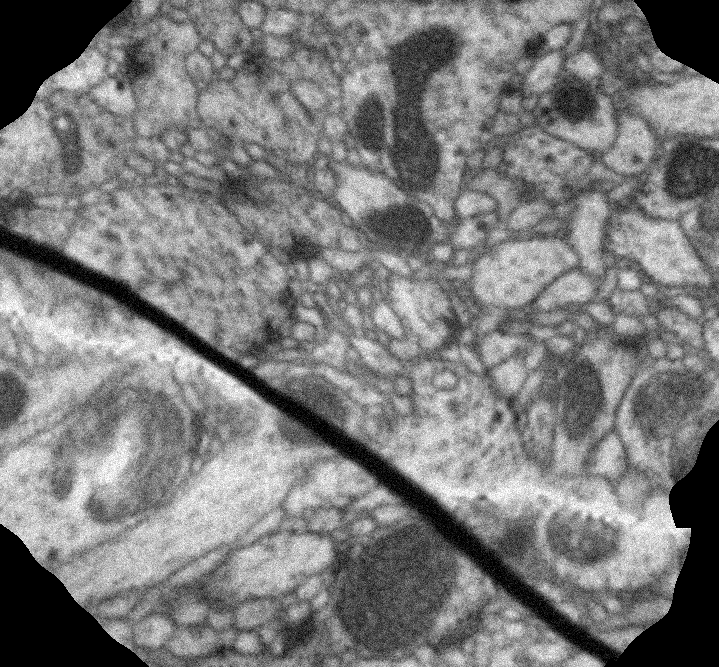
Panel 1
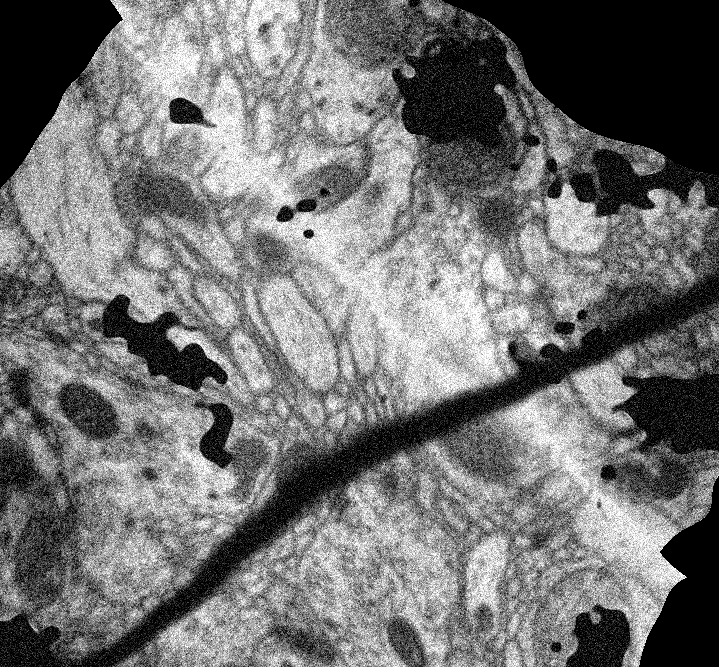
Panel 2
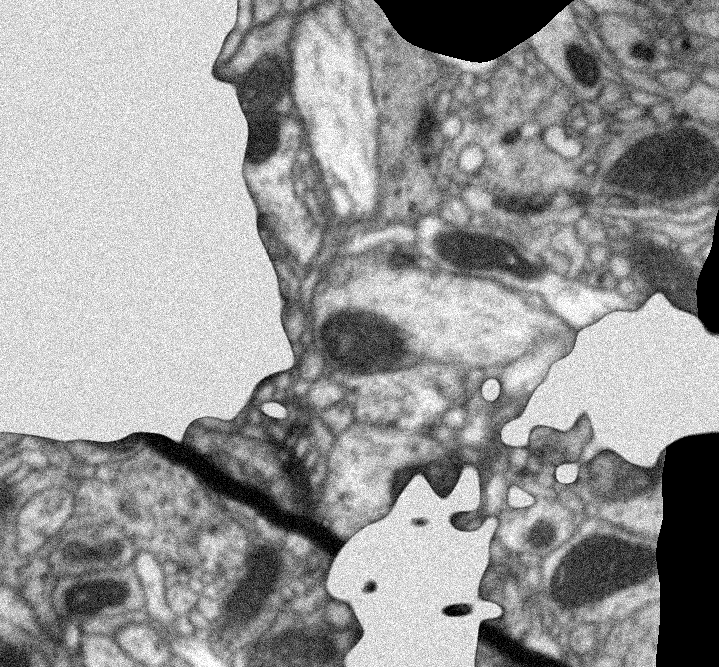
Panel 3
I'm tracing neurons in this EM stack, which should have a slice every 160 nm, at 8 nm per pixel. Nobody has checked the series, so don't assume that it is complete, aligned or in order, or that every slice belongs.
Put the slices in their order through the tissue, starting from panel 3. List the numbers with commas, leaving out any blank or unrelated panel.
3, 1, 2

